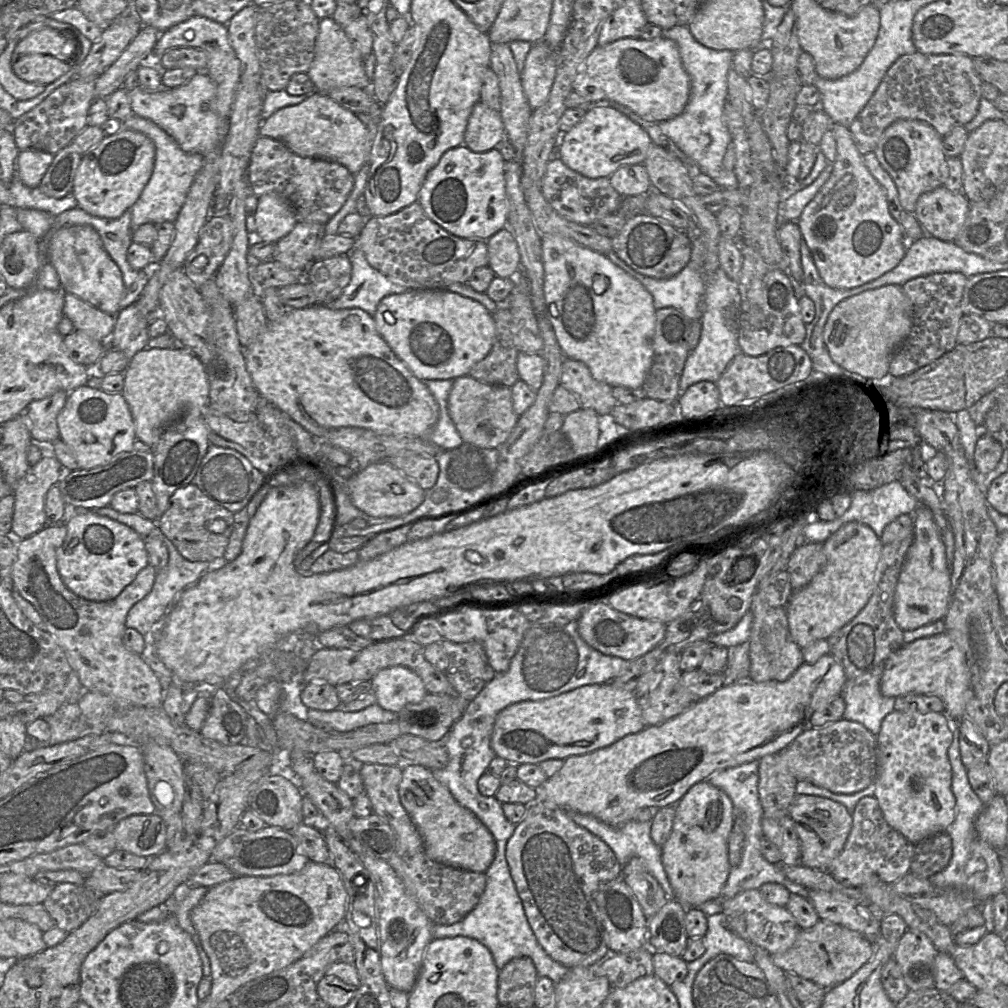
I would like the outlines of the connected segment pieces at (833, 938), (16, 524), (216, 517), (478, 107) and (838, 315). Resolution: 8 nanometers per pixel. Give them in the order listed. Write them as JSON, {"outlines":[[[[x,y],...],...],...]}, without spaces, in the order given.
{"outlines":[[[[820,919],[812,928],[800,929],[794,944],[785,952],[771,956],[773,963],[785,972],[791,972],[810,980],[825,989],[830,989],[851,978],[874,955],[877,943],[872,943],[862,934],[828,920]]],[[[46,453],[14,486],[12,531],[15,536],[28,538],[47,525],[46,494],[64,472],[59,460],[52,453]]],[[[188,484],[174,492],[170,507],[157,523],[185,559],[211,562],[225,554],[234,528],[234,513],[212,501],[196,485]]],[[[478,101],[468,118],[464,145],[473,152],[483,153],[498,148],[505,138],[505,128],[499,110]]],[[[885,285],[839,302],[824,327],[824,342],[832,360],[868,380],[888,379],[894,353],[910,333],[912,305],[901,286]]]]}

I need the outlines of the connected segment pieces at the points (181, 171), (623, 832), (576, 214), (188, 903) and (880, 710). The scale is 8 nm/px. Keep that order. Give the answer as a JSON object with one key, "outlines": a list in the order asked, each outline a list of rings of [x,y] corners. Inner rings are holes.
{"outlines":[[[[132,114],[129,120],[122,123],[109,121],[102,127],[107,135],[113,135],[123,130],[133,130],[145,134],[155,145],[155,162],[150,180],[141,192],[138,200],[130,208],[131,230],[147,223],[175,222],[196,178],[196,175],[204,165],[204,157],[198,153],[184,152],[177,142],[163,129],[149,119]]],[[[567,811],[567,813],[576,824],[587,829],[589,832],[603,840],[614,852],[618,862],[622,866],[627,864],[633,857],[641,858],[647,871],[657,880],[665,895],[669,896],[669,898],[673,898],[673,889],[662,863],[661,848],[653,842],[650,836],[651,820],[638,822],[633,819],[619,827],[613,827],[591,815],[582,814],[576,811]]],[[[551,159],[541,181],[541,192],[549,205],[562,217],[589,227],[595,221],[618,211],[623,197],[612,187],[609,178],[587,178],[569,167],[561,159]]],[[[184,884],[179,886],[165,904],[162,905],[169,914],[174,916],[179,926],[193,939],[201,958],[203,976],[206,978],[210,977],[210,960],[192,923],[191,912],[200,903],[207,891],[208,888],[204,886],[192,887]]],[[[879,664],[867,675],[847,679],[841,692],[846,703],[843,719],[863,724],[874,735],[879,733],[884,717],[894,710],[896,700],[880,691],[883,671],[884,664]]]]}

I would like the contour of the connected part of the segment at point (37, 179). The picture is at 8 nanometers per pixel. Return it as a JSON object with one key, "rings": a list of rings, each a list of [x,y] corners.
{"rings":[[[33,149],[19,150],[16,177],[28,187],[38,187],[53,159],[54,155],[51,153]]]}

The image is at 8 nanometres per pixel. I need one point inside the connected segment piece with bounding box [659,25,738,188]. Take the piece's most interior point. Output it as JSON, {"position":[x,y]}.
{"position":[700,132]}

